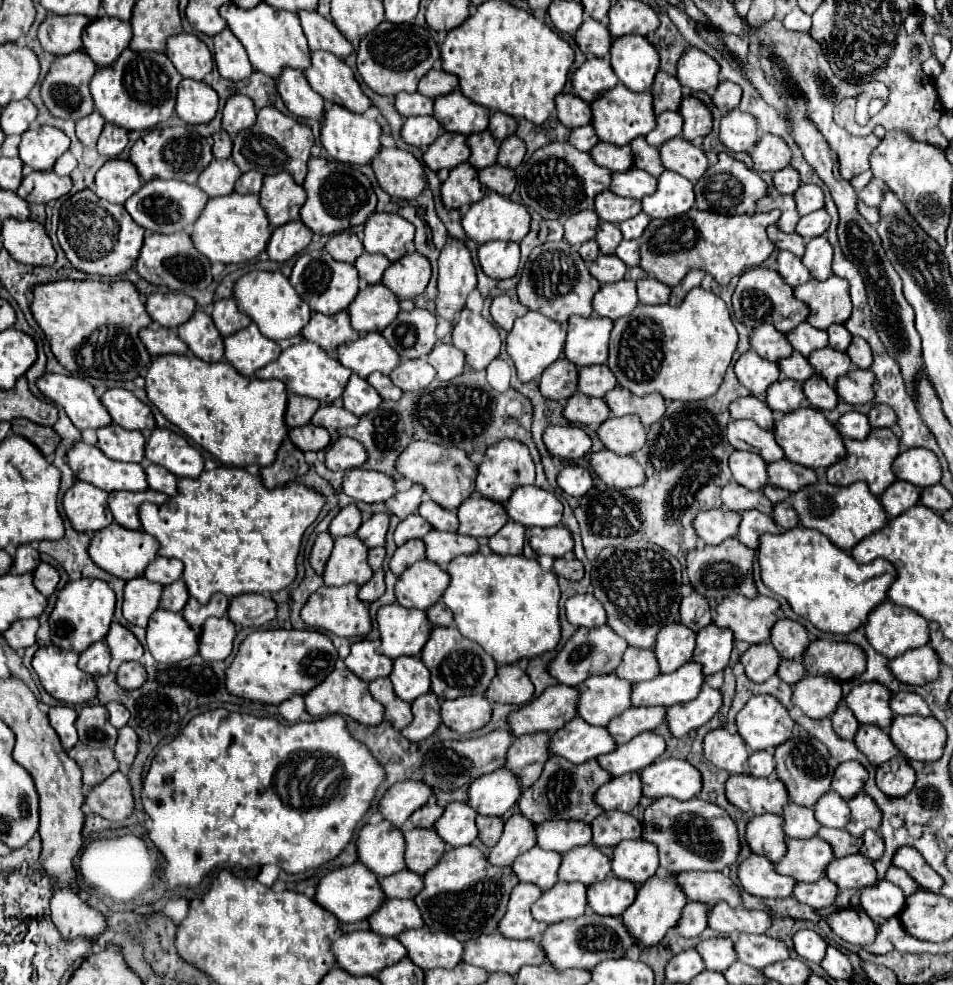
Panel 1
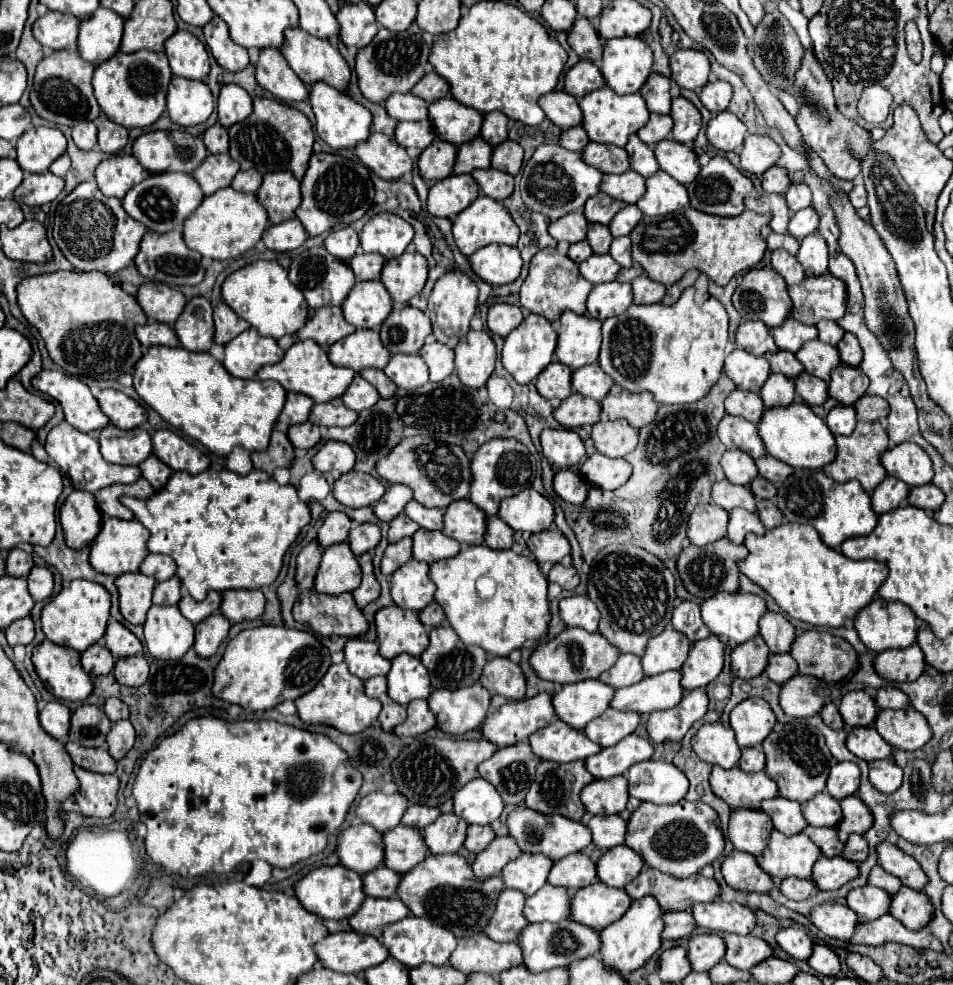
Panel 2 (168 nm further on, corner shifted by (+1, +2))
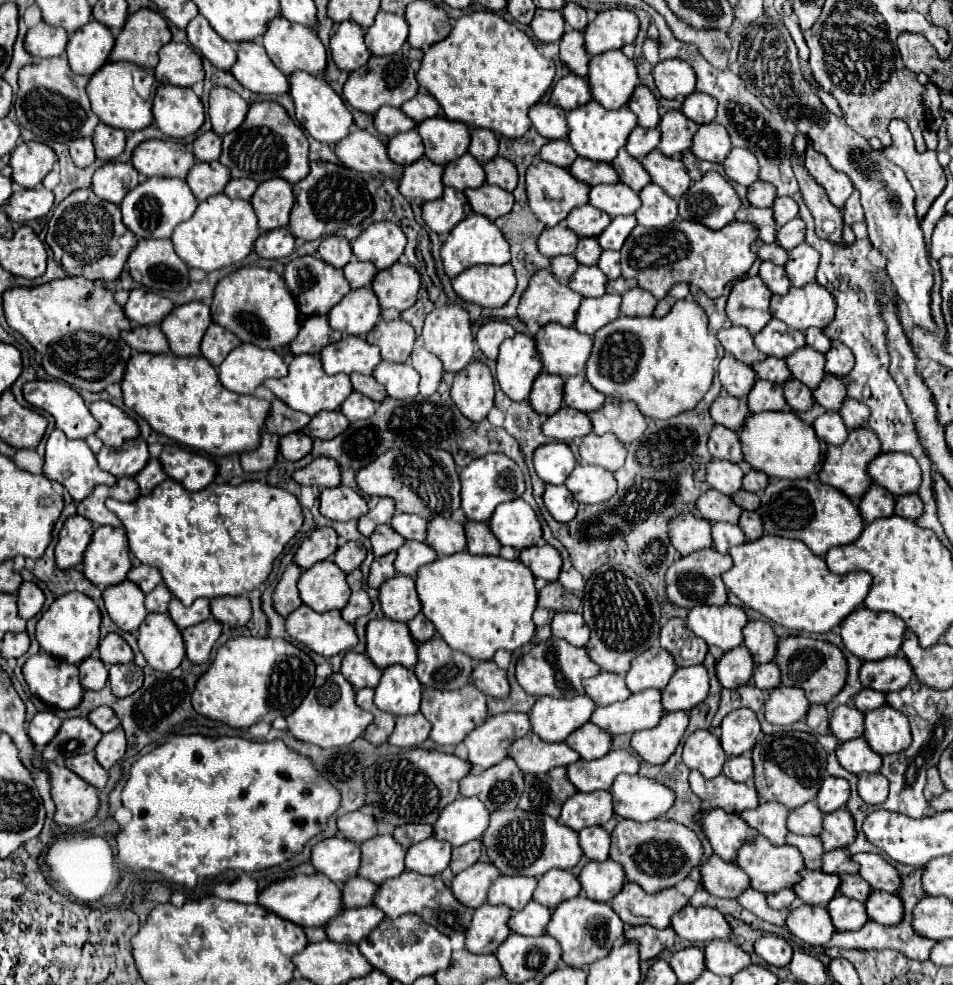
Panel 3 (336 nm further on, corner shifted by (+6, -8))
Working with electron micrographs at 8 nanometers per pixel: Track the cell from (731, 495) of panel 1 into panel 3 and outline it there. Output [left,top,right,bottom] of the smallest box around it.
[696,490,740,524]

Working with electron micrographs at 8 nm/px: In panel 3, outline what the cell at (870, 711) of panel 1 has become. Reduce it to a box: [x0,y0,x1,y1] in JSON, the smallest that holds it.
[830,706,864,742]

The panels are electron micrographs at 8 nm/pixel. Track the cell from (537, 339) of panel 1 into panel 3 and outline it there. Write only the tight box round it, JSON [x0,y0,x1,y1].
[496,334,542,402]

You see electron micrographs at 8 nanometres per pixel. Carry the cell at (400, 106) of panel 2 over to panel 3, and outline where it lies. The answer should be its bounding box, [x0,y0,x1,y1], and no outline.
[374,106,414,138]

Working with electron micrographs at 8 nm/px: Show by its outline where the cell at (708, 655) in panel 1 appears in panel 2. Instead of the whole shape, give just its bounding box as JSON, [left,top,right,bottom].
[681,636,725,690]

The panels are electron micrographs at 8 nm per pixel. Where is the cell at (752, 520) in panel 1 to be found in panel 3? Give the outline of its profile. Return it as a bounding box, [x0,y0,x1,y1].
[712,522,744,554]

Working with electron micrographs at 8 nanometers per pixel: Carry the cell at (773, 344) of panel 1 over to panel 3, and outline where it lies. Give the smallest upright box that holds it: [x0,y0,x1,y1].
[716,326,766,364]

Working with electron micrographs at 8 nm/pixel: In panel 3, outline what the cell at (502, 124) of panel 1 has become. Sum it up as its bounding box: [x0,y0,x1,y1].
[468,130,498,162]

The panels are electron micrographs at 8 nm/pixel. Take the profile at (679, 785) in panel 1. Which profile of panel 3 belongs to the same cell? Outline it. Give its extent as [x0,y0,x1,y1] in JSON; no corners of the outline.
[612,774,674,822]

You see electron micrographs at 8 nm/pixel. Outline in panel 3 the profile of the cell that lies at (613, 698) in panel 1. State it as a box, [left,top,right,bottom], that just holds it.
[528,696,594,742]

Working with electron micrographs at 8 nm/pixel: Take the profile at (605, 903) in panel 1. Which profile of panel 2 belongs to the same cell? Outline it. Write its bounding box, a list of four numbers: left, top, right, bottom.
[571,882,631,928]

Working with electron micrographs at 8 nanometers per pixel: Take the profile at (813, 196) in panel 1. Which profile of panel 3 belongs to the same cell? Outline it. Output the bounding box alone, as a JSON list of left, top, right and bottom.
[772,196,798,226]

